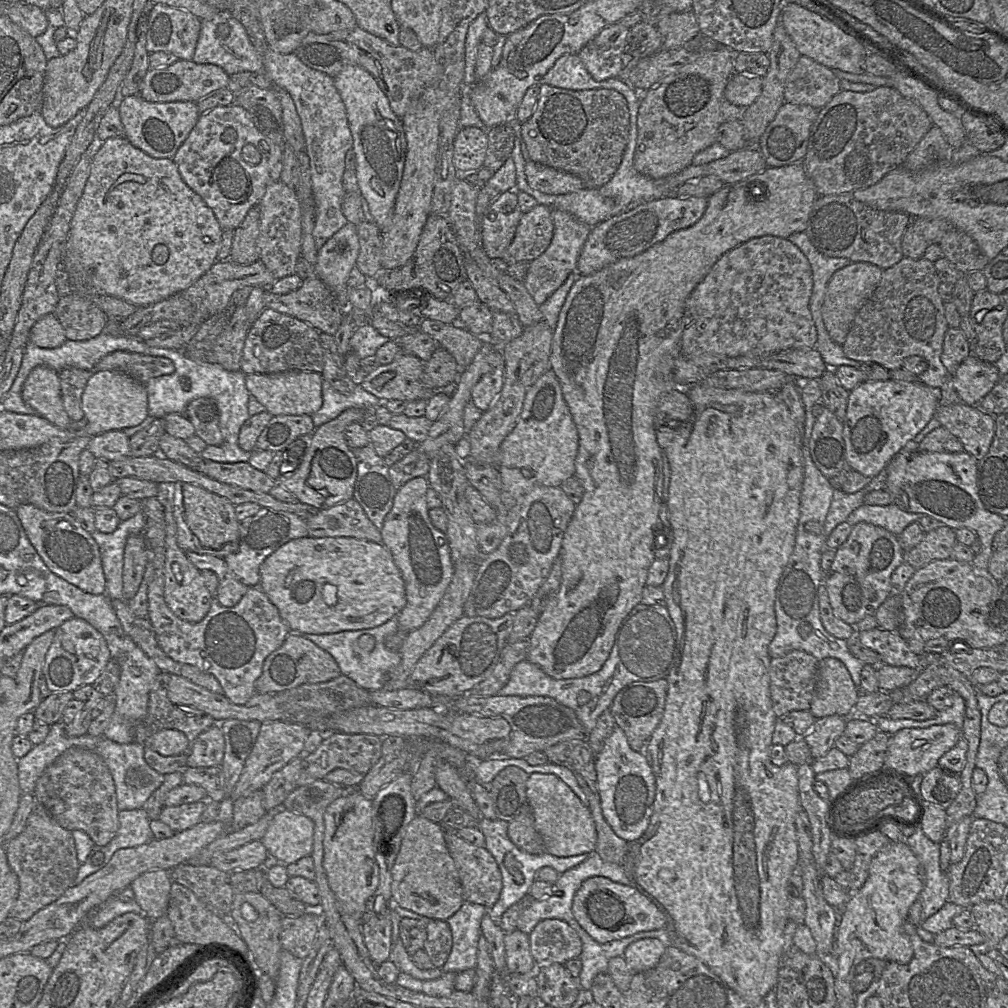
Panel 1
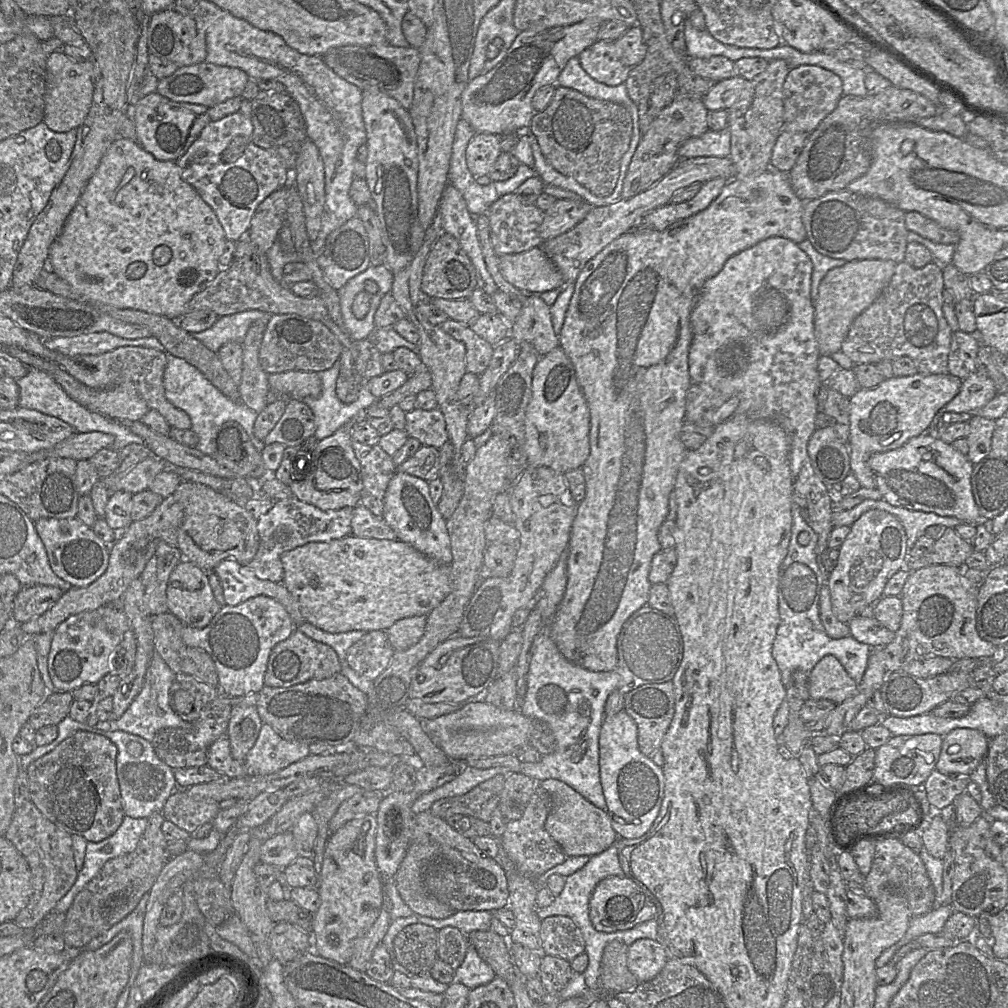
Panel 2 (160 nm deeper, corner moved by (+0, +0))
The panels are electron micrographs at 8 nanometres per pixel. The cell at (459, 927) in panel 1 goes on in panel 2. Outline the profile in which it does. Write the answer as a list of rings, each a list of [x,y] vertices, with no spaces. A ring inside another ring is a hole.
[[[470,943],[463,963],[455,969],[454,982],[461,983],[472,990],[490,983],[496,976],[494,970]]]

